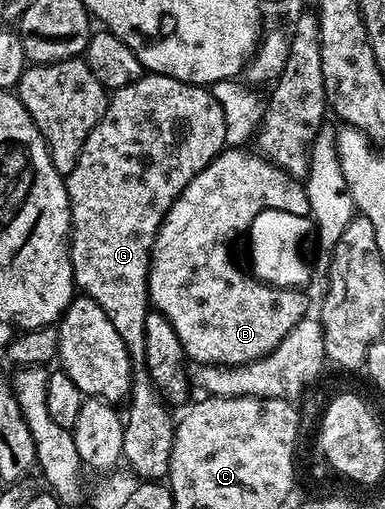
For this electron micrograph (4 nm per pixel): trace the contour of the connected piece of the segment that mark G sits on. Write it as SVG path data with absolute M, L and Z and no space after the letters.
M146 73L138 81L111 92L108 108L102 113L98 125L94 125L90 137L86 137L74 169L66 176L68 204L70 204L70 213L72 214L72 237L70 240L72 244L72 276L77 288L83 294L90 296L100 306L102 313L106 313L106 317L110 317L110 325L114 325L114 329L118 332L118 337L122 337L122 345L126 345L126 353L130 357L130 365L132 366L132 389L130 398L126 403L128 415L126 411L126 418L124 419L124 436L122 437L123 462L125 464L128 463L129 469L135 471L136 474L140 475L138 477L144 481L160 481L167 476L168 466L170 465L170 453L174 445L174 433L176 432L174 415L172 419L171 413L168 412L170 410L169 404L164 396L160 394L160 390L152 383L152 374L148 372L148 366L146 365L146 317L150 310L148 301L148 270L152 260L152 246L156 241L156 234L166 217L166 213L170 209L170 205L174 205L174 201L180 196L182 189L186 189L186 185L190 185L190 181L194 181L194 177L198 173L202 173L202 169L206 169L206 165L210 165L210 161L214 161L214 157L218 157L220 152L225 150L225 147L226 117L222 117L222 105L218 105L218 101L212 96L211 90L207 86L178 81L174 77L166 77L165 75Z

